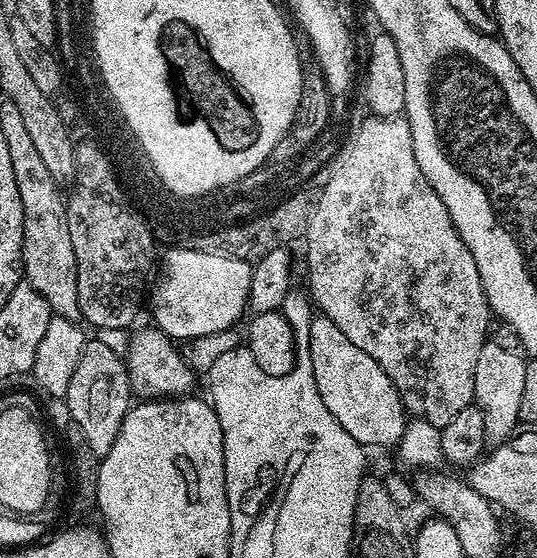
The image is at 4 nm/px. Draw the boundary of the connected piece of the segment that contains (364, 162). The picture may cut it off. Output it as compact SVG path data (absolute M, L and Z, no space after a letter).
M366 116L366 121L357 130L350 132L348 138L352 145L350 148L340 150L334 156L332 162L327 165L327 176L325 183L321 187L321 194L314 205L312 213L309 215L309 222L303 234L305 241L305 265L309 268L309 287L308 294L316 308L324 316L327 316L359 347L359 351L367 351L383 371L387 371L387 379L395 383L399 391L402 403L406 410L414 418L426 420L427 423L435 426L446 425L455 419L455 414L463 411L463 407L474 404L474 375L476 360L479 359L479 352L487 340L487 330L490 328L491 310L483 283L479 279L479 267L475 265L475 259L463 243L455 223L451 223L450 212L447 207L443 207L443 199L435 195L435 191L427 183L423 171L419 171L419 163L415 163L413 154L413 144L411 143L411 127L405 122L404 116L399 117L375 117Z

